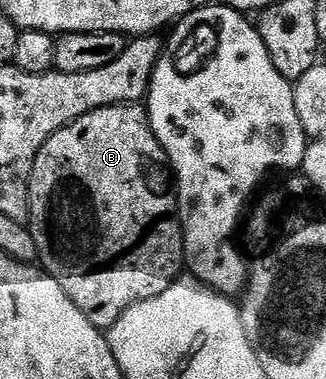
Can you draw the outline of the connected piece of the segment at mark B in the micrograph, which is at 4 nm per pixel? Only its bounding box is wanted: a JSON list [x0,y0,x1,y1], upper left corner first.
[26,104,185,332]

